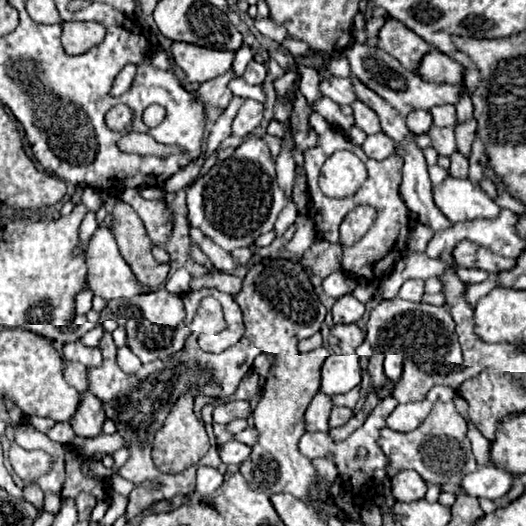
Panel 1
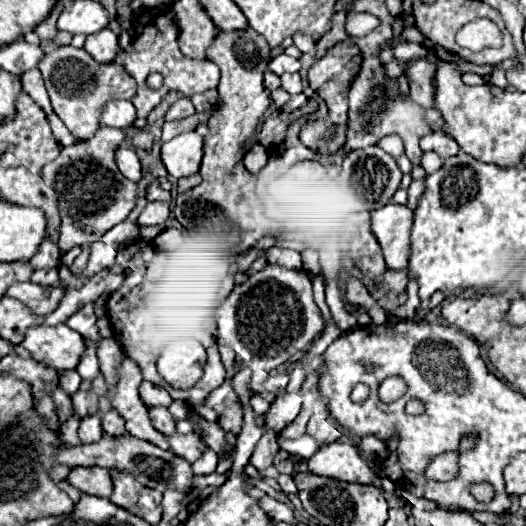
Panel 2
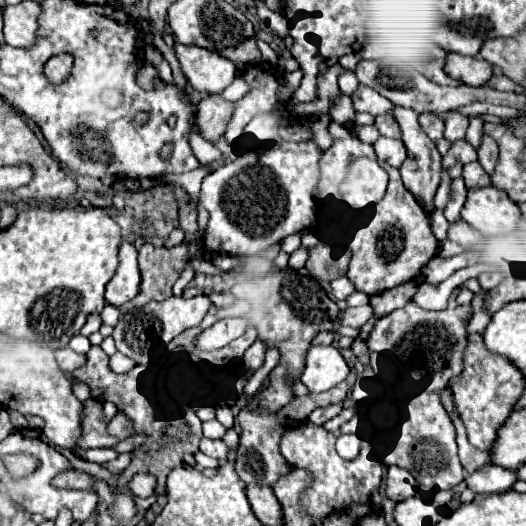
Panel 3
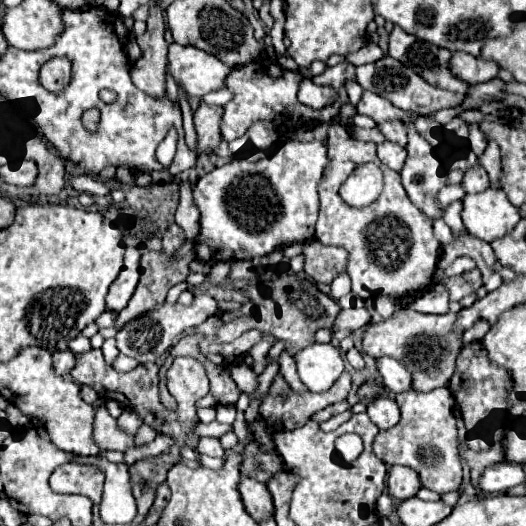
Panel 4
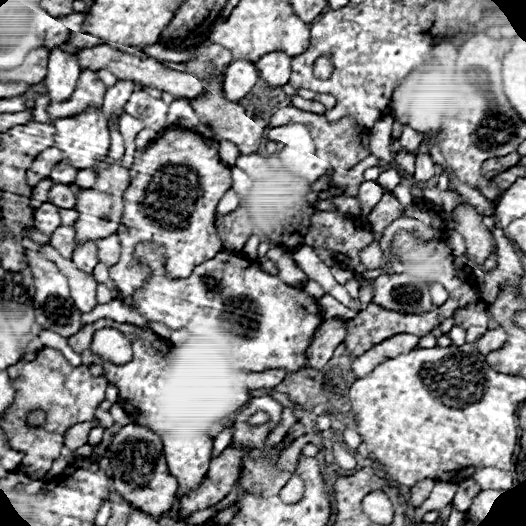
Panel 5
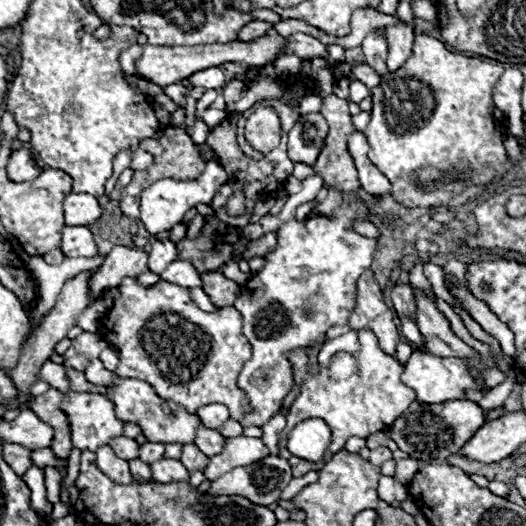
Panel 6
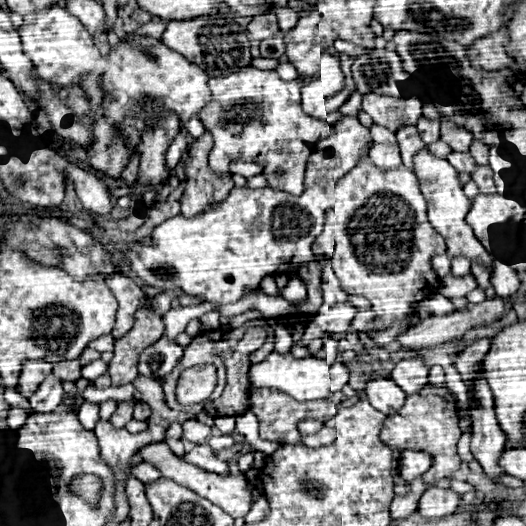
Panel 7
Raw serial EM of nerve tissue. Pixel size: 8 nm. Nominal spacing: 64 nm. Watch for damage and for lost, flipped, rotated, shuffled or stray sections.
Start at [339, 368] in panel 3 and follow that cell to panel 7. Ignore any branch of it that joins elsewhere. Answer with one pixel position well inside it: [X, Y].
[306, 379]

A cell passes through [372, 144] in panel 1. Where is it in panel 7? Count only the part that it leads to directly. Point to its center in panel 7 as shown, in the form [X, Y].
[386, 158]

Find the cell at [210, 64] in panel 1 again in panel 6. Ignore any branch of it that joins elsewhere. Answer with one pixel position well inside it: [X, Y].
[435, 379]

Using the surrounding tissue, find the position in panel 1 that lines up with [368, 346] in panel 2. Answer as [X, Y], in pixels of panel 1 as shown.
[143, 163]

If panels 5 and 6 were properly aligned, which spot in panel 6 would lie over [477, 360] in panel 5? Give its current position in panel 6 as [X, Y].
[392, 79]

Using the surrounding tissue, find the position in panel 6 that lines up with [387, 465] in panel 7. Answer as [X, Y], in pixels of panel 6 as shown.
[41, 155]

